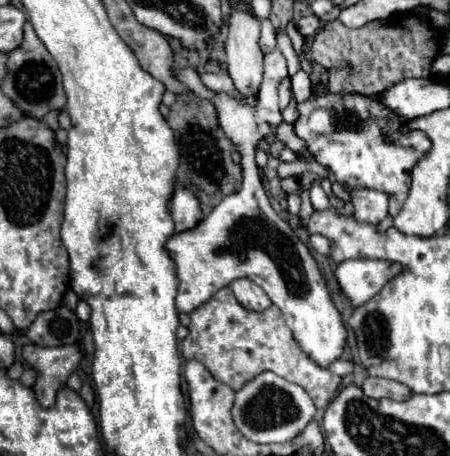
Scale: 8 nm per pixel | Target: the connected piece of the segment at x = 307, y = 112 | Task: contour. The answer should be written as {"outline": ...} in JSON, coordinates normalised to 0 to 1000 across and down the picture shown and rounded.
{"outline":[[[696,189],[696,211],[664,228],[664,263],[656,268],[656,294],[682,311],[687,333],[700,342],[709,360],[722,368],[736,368],[744,382],[744,395],[762,408],[780,412],[838,412],[864,430],[864,469],[878,474],[891,461],[891,447],[900,443],[900,421],[909,421],[909,377],[918,373],[918,351],[927,342],[944,342],[953,333],[953,307],[936,298],[936,289],[918,289],[918,298],[891,298],[882,281],[896,272],[896,263],[878,250],[851,237],[838,219],[820,211],[798,211],[798,206],[736,206],[736,202],[713,202],[704,206],[713,189]]]}

